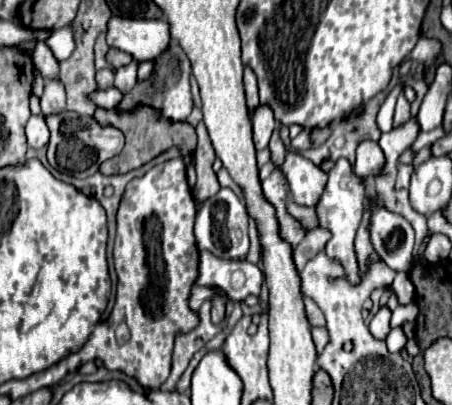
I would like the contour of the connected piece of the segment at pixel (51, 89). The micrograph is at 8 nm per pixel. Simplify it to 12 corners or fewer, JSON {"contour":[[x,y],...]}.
{"contour":[[47,80],[41,96],[43,116],[65,110],[65,90],[59,80]]}

